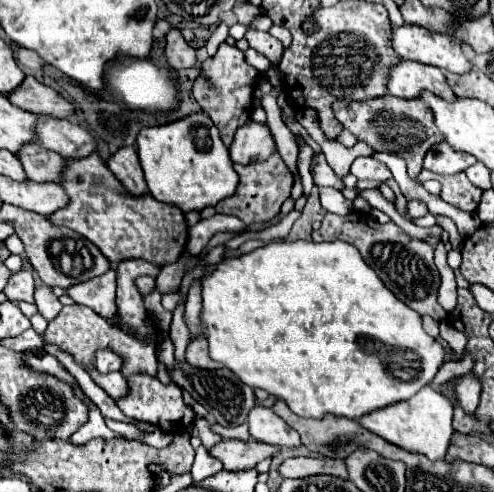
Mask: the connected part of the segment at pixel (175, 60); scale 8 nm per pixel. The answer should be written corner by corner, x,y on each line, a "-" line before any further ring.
170,28
166,34
166,48
164,48
164,56
166,62
174,68
188,68
196,62
196,52
190,44
186,44
186,40
182,38
182,32
178,28

